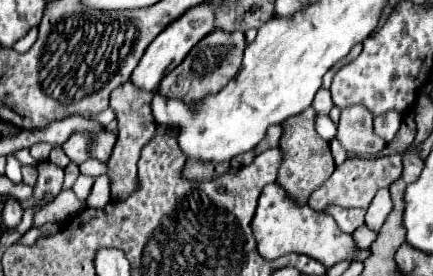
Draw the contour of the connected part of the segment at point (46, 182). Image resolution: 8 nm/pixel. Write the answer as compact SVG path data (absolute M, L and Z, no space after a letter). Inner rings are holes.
M42 163L38 165L38 181L32 187L34 193L30 199L19 201L24 209L30 209L38 203L42 203L46 199L46 195L58 197L60 189L62 189L62 179L64 179L64 171L52 163Z

